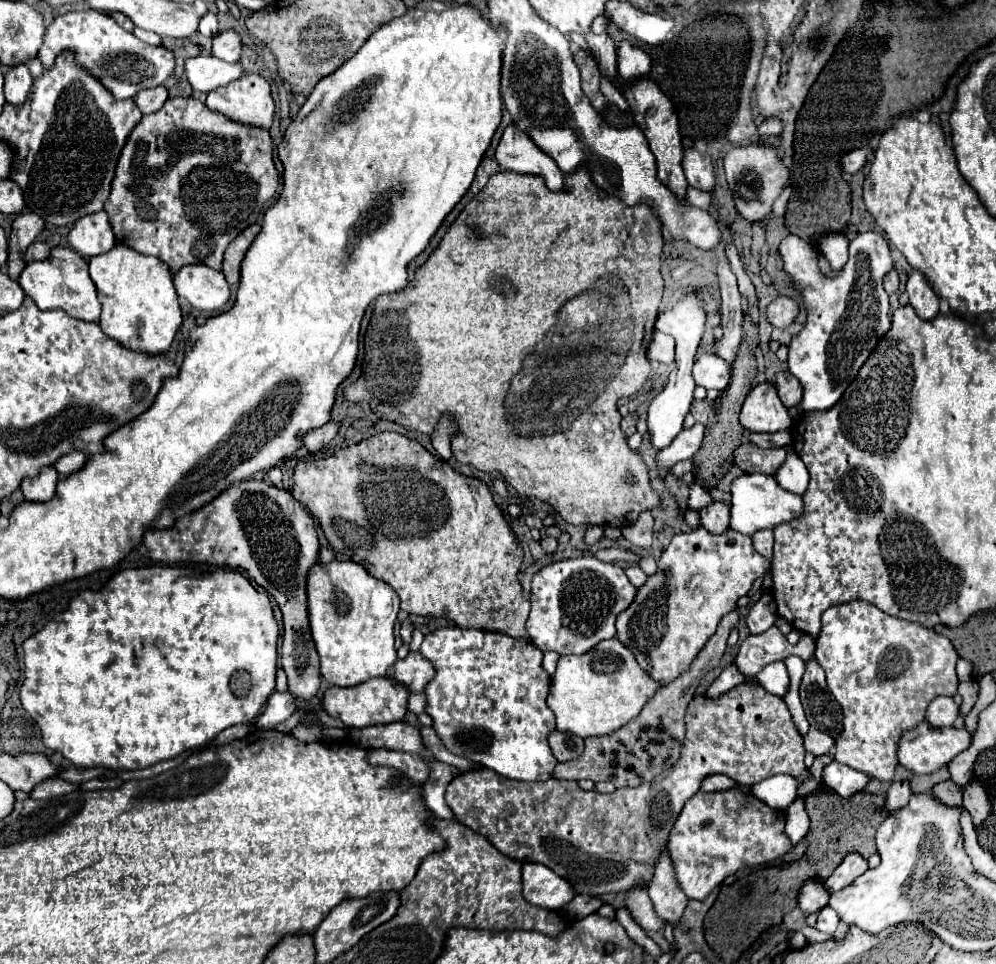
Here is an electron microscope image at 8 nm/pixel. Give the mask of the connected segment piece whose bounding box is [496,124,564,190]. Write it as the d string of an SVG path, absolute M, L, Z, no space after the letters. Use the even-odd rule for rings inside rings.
M510 124L504 130L504 136L496 148L496 160L502 170L514 170L518 174L534 174L542 176L546 186L562 190L564 174L556 166L556 162L544 154L522 130Z

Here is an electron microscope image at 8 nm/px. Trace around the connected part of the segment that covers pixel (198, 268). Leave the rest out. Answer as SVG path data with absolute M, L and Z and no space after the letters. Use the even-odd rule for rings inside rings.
M188 264L174 274L178 296L202 312L220 310L230 300L230 286L220 270L202 264Z

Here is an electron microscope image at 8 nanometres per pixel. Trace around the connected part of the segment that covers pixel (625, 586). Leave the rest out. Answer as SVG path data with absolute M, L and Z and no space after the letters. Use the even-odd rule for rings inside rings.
M594 556L558 560L538 570L532 578L532 610L526 630L542 652L584 654L600 640L616 636L616 616L632 604L634 596L636 588L618 564L606 564Z

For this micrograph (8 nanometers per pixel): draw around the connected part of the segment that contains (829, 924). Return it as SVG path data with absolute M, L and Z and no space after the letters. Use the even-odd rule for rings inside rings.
M826 906L826 908L818 914L816 928L818 928L820 932L824 932L824 934L828 934L828 936L832 936L832 934L834 934L834 930L836 930L836 926L838 926L838 922L840 922L838 914L836 914L830 906Z

